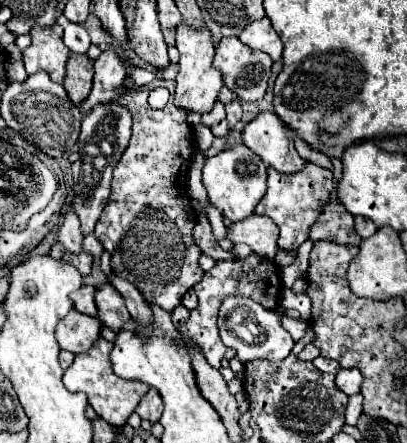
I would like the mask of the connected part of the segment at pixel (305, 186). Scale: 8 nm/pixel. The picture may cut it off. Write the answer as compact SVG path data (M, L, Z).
M305 163L305 169L299 173L279 173L271 167L267 167L267 173L269 173L269 189L255 207L255 213L271 217L275 225L281 229L277 241L281 249L297 249L307 239L309 227L315 223L321 205L333 191L333 173L313 163Z

